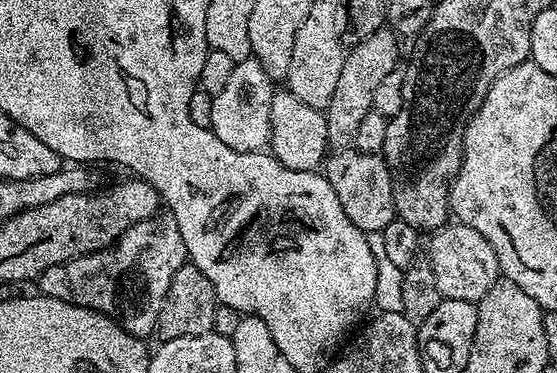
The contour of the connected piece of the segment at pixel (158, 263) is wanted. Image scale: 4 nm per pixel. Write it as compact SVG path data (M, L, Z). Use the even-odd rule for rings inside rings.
M155 214L144 222L136 222L136 226L124 230L122 237L109 248L48 266L48 270L36 278L36 284L42 287L39 288L41 295L60 298L60 302L99 312L117 322L128 334L139 338L149 337L149 332L153 333L158 327L160 306L164 302L164 294L168 294L168 282L172 282L172 274L176 274L176 270L180 270L180 266L188 260L184 238L180 238L180 226L173 215L162 215Z

